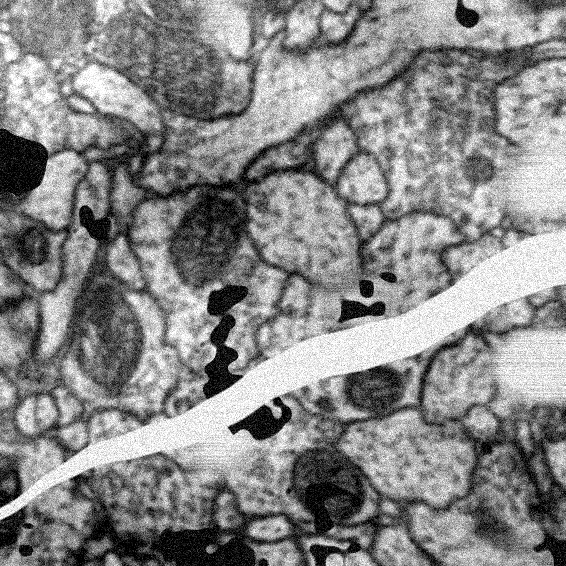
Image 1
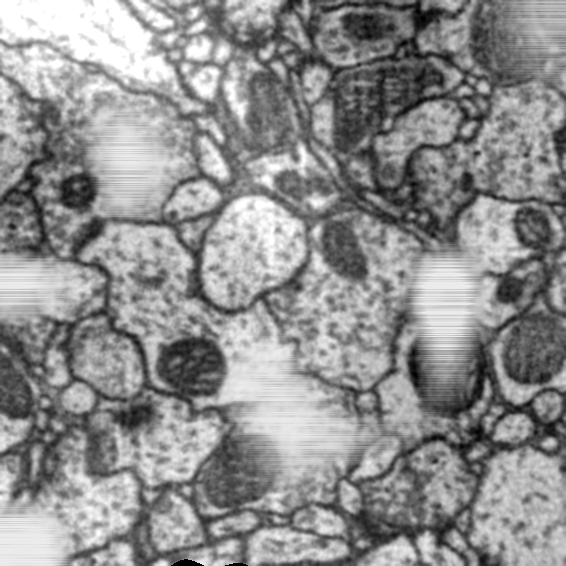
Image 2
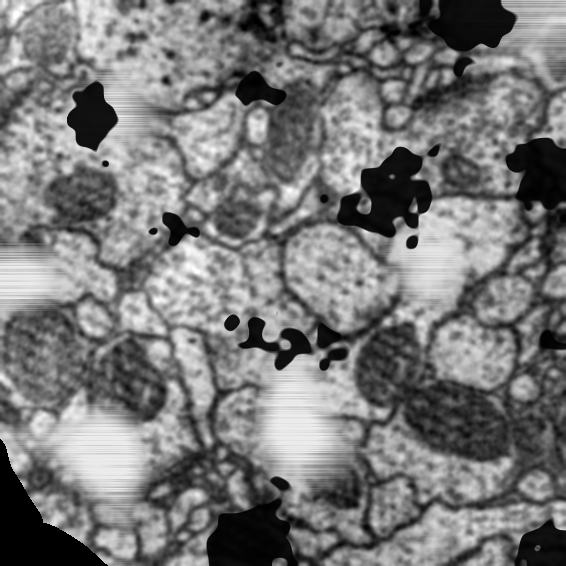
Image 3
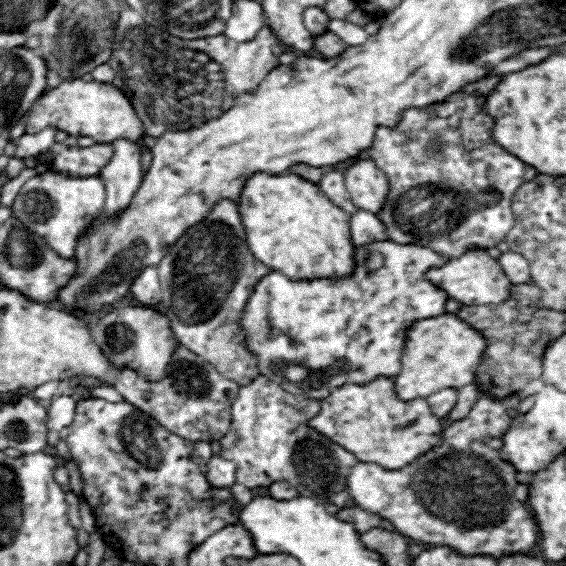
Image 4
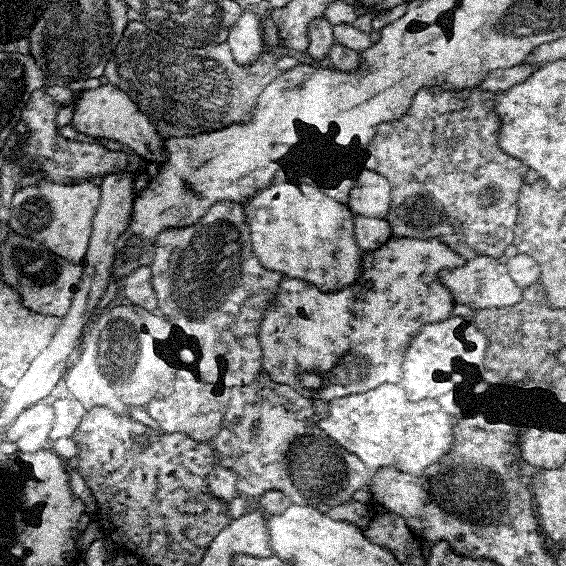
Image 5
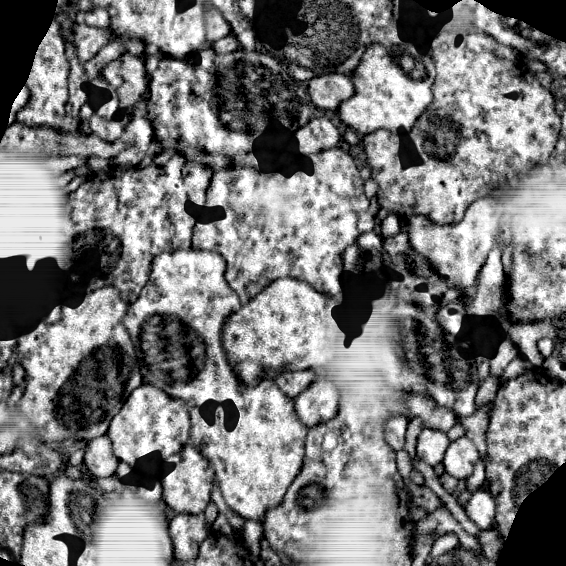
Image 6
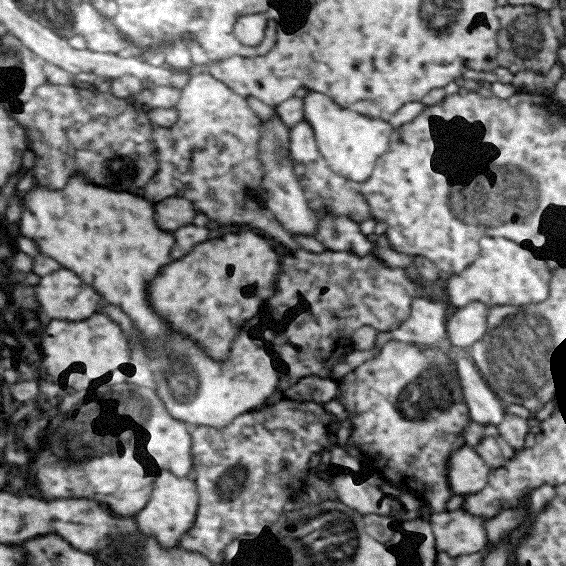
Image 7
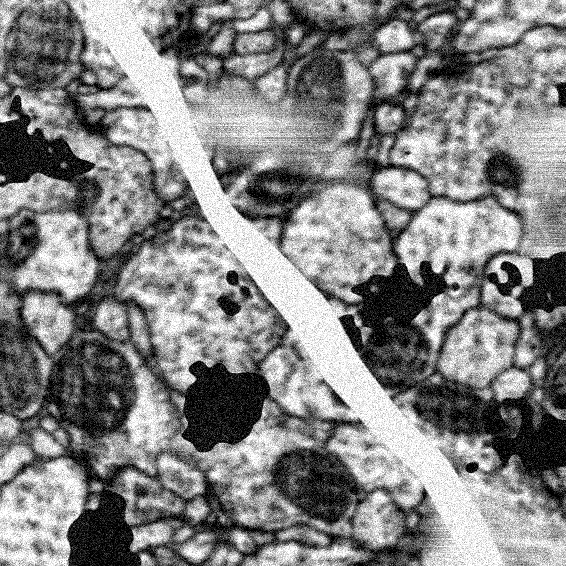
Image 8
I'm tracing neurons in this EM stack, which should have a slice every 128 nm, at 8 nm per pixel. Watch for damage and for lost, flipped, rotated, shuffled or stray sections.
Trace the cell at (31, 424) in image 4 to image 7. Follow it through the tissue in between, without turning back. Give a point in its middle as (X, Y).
(486, 448)

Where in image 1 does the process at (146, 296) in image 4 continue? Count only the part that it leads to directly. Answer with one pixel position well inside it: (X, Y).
(120, 259)

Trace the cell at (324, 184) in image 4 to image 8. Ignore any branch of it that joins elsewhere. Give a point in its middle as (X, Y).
(389, 118)

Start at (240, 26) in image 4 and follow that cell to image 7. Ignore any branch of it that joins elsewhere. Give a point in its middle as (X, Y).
(301, 142)

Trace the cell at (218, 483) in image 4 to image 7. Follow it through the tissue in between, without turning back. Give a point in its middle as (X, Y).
(380, 528)

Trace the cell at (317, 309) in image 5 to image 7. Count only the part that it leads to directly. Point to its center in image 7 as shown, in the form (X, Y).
(109, 237)

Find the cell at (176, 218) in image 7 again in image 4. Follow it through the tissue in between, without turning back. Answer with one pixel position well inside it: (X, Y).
(367, 186)

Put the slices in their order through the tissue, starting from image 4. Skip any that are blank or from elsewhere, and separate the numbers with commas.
4, 5, 1, 2, 8, 6, 3, 7

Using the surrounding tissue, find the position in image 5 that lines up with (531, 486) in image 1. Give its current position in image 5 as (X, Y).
(516, 452)

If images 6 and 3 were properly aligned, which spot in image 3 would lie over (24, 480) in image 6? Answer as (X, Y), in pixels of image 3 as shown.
(561, 451)

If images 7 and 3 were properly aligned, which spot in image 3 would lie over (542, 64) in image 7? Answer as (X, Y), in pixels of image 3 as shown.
(23, 64)

